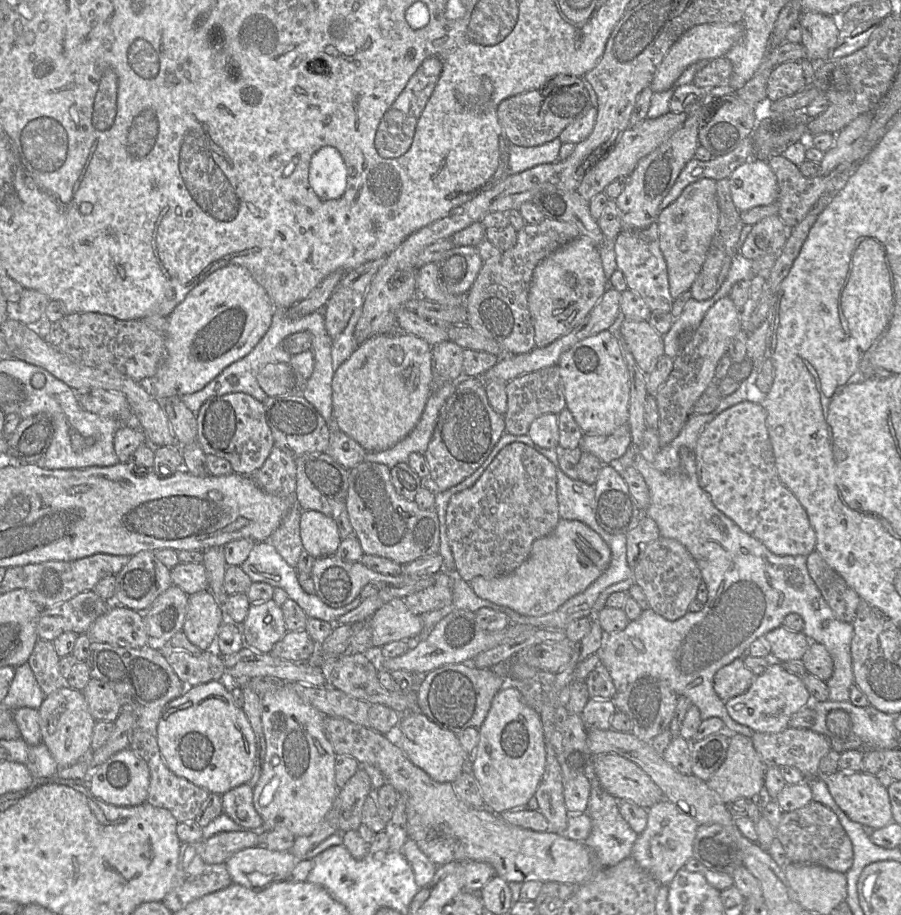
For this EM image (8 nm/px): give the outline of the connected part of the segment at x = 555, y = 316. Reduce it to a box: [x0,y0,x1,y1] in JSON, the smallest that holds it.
[528,236,608,347]

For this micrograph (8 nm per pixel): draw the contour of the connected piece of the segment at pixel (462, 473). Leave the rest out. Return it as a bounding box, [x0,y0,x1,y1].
[424,377,505,493]

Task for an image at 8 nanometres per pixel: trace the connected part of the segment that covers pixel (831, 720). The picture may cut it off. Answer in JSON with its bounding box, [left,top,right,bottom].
[826,709,866,753]

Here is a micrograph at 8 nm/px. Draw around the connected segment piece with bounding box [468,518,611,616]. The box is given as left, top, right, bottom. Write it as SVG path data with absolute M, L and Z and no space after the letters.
M560 518L553 532L532 544L528 558L514 571L494 578L477 576L468 583L481 599L511 608L521 615L542 616L557 610L568 599L587 589L608 568L610 561L609 546L594 530L581 521Z

